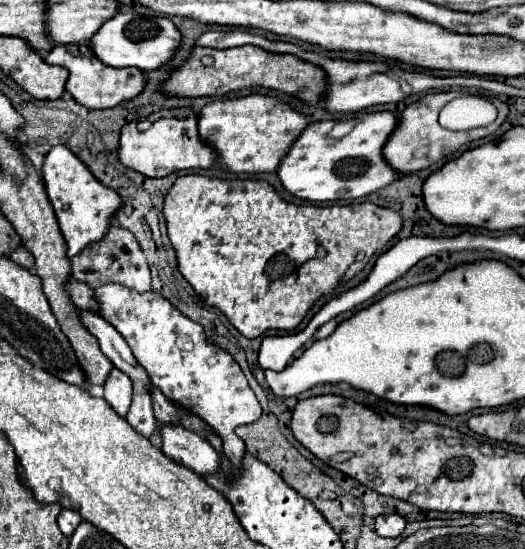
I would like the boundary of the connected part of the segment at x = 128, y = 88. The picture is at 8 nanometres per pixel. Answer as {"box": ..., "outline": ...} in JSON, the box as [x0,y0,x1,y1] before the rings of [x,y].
{"box":[45,45,145,109],"outline":[[[55,45],[45,61],[49,65],[61,65],[69,71],[69,79],[65,89],[71,93],[71,97],[85,105],[87,109],[109,109],[123,101],[129,101],[137,97],[145,87],[145,77],[139,69],[109,69],[109,65],[101,65],[97,57],[93,57],[93,51],[87,45]]]}

